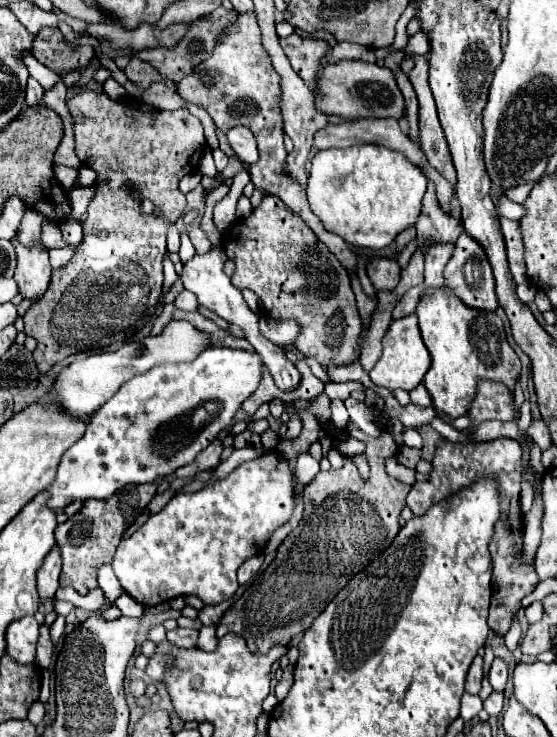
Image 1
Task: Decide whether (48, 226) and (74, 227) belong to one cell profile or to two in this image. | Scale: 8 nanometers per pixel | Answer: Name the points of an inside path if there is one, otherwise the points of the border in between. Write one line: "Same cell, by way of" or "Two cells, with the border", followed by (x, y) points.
Two cells, with the border (59, 223), (63, 237), (67, 241), (69, 241), (70, 244), (73, 245)

